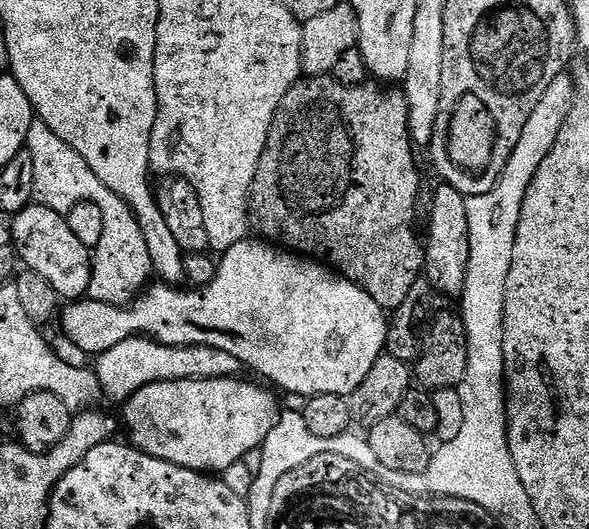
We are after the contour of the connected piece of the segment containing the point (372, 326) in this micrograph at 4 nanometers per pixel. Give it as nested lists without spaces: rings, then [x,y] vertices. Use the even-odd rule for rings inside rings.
[[[247,238],[236,242],[236,246],[225,249],[221,253],[221,256],[222,260],[220,258],[217,261],[217,272],[211,284],[199,287],[197,290],[188,290],[190,292],[185,292],[184,289],[186,288],[182,286],[154,282],[125,306],[94,301],[89,298],[67,303],[60,312],[60,321],[62,320],[61,335],[70,338],[90,358],[100,357],[105,351],[112,349],[112,346],[117,346],[120,342],[124,342],[125,339],[132,339],[134,337],[151,337],[159,343],[167,344],[170,347],[204,346],[215,348],[216,350],[224,350],[225,353],[232,354],[233,357],[238,358],[247,369],[251,368],[256,375],[263,376],[263,378],[258,377],[263,381],[271,380],[271,382],[266,382],[273,385],[275,389],[283,388],[284,391],[291,392],[294,396],[302,396],[301,398],[319,396],[320,394],[336,394],[337,396],[349,398],[356,390],[356,386],[360,386],[360,382],[364,382],[368,370],[372,370],[372,366],[376,366],[376,358],[383,356],[386,351],[388,316],[384,309],[363,288],[356,286],[351,280],[345,280],[343,276],[338,275],[337,272],[331,270],[327,265],[315,262],[313,259],[307,258],[293,250],[275,246],[261,238]]]

